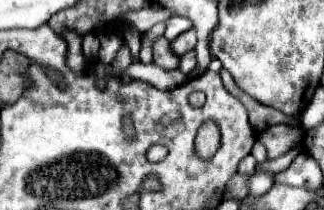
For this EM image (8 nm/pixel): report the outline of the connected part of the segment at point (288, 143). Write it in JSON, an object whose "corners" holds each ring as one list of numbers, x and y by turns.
{"corners":[[287,125,269,127,259,135,263,145,267,147,267,159,277,159,287,153,299,141,299,137,301,133,297,129,289,129]]}

